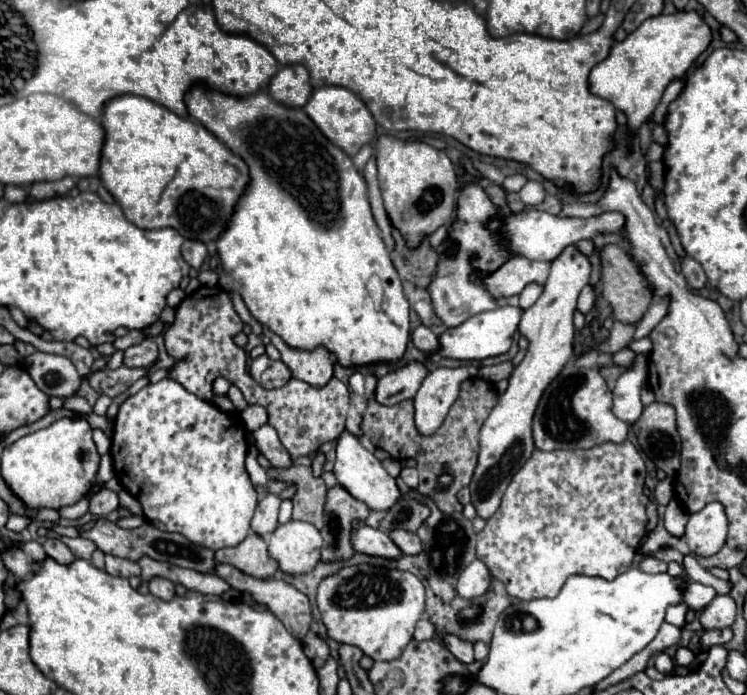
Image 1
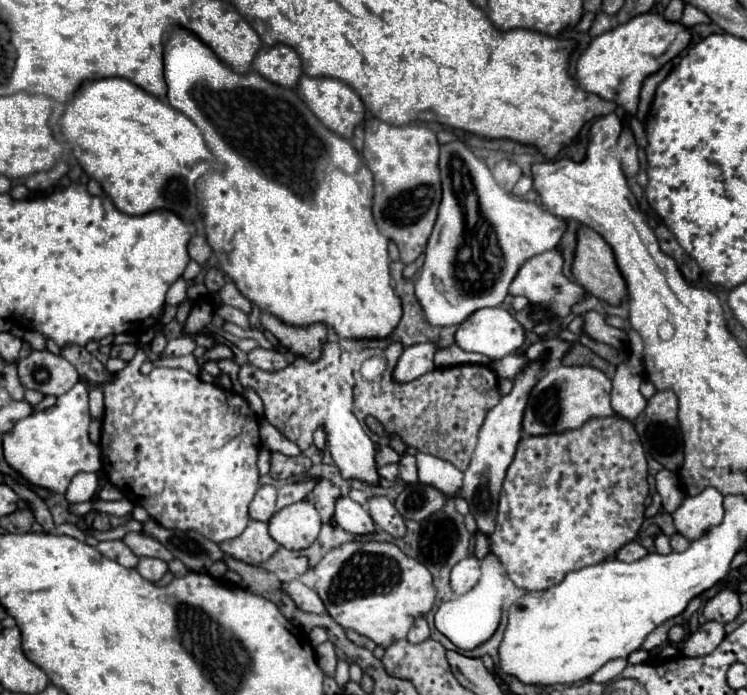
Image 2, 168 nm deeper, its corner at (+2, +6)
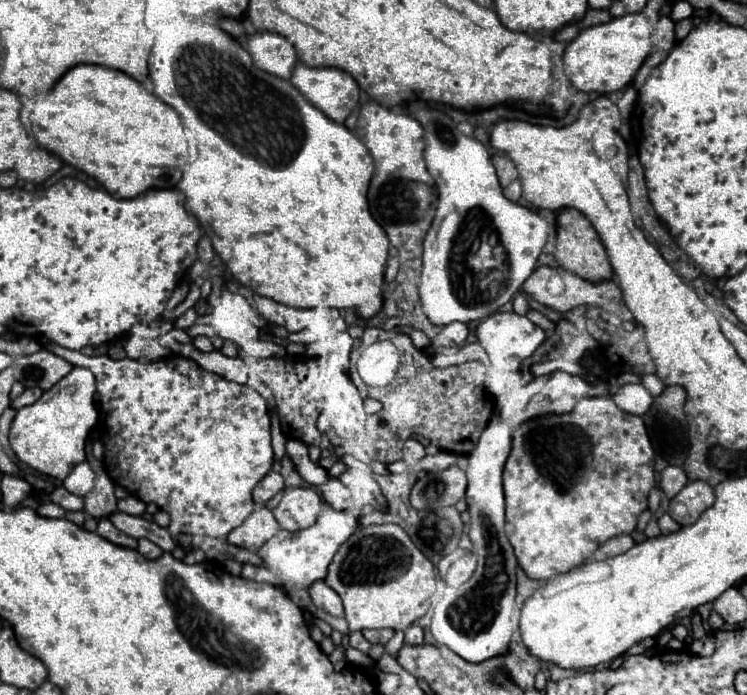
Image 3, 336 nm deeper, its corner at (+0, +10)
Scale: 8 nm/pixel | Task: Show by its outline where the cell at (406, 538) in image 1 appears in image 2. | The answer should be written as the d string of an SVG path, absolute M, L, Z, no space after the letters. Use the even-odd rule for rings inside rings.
M368 496L366 504L368 504L368 512L372 520L376 522L376 526L390 532L392 536L404 536L406 532L404 518L396 512L394 504L386 496Z

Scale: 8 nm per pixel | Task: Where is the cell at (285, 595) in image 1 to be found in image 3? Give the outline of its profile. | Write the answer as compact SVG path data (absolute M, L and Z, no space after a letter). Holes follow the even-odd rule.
M316 580L314 584L310 584L308 588L308 594L312 598L312 604L332 616L342 616L342 600L340 596L328 588L322 580Z

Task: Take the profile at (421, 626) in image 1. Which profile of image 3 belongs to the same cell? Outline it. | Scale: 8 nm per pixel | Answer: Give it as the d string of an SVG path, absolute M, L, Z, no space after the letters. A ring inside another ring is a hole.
M412 624L406 632L404 632L404 642L406 644L422 644L424 642L424 630L418 624Z

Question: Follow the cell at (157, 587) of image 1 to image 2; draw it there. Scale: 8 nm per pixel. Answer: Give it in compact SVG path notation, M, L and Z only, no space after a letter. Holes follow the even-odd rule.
M142 556L140 562L138 562L138 566L136 566L136 570L138 570L146 580L158 582L158 580L166 574L168 564L166 564L164 560L160 560L160 558L146 558L146 556Z

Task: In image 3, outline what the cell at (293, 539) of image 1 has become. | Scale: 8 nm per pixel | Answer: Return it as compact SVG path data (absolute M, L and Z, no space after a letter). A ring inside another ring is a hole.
M286 488L284 498L274 508L274 518L280 528L300 532L318 520L318 512L322 512L322 500L312 488Z

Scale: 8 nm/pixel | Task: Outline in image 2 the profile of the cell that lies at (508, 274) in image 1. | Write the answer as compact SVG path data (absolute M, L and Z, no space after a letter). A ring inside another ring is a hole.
M544 252L540 256L534 256L532 260L528 260L528 264L524 264L524 268L520 268L516 280L510 284L510 294L528 298L528 302L532 306L548 310L556 318L566 318L570 308L576 302L580 302L580 298L582 298L580 294L586 294L586 292L580 284L574 284L570 278L566 278L562 274L562 260L556 254Z

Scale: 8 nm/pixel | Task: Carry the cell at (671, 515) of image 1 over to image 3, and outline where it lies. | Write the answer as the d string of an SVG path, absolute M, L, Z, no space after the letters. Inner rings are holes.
M666 466L660 474L660 488L672 500L688 484L686 472L678 466Z

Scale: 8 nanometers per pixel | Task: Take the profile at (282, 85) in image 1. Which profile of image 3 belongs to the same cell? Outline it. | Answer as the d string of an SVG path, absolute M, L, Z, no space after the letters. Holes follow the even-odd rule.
M264 32L264 34L252 34L246 40L246 50L250 52L254 64L262 68L264 72L270 72L274 76L290 80L298 56L294 46L284 38L274 32Z

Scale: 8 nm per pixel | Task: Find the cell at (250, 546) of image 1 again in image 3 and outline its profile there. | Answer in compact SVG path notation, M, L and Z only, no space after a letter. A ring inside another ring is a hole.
M266 506L256 508L242 526L234 528L226 540L238 548L248 548L248 550L260 550L270 538L274 538L280 532L280 526L272 512Z

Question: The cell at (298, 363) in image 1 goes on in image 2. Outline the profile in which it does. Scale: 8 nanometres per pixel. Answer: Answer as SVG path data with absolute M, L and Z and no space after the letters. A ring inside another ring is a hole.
M262 312L260 322L266 330L270 330L292 354L304 356L308 360L318 360L320 348L326 338L324 324L310 324L310 326L290 326L278 320L276 316Z

